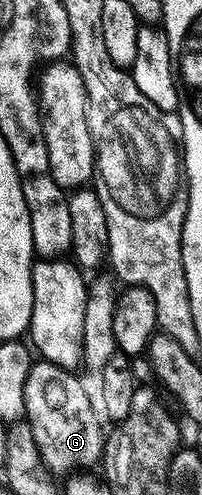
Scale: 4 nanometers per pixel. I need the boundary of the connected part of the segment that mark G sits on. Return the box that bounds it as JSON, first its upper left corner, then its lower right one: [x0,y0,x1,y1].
[23,361,107,477]

